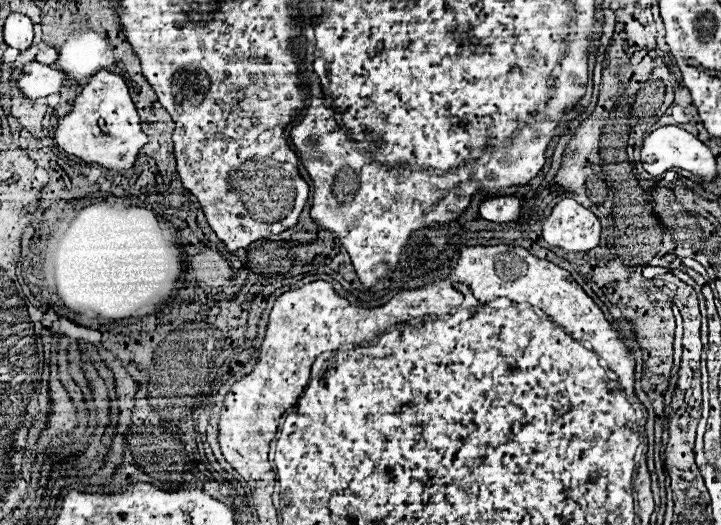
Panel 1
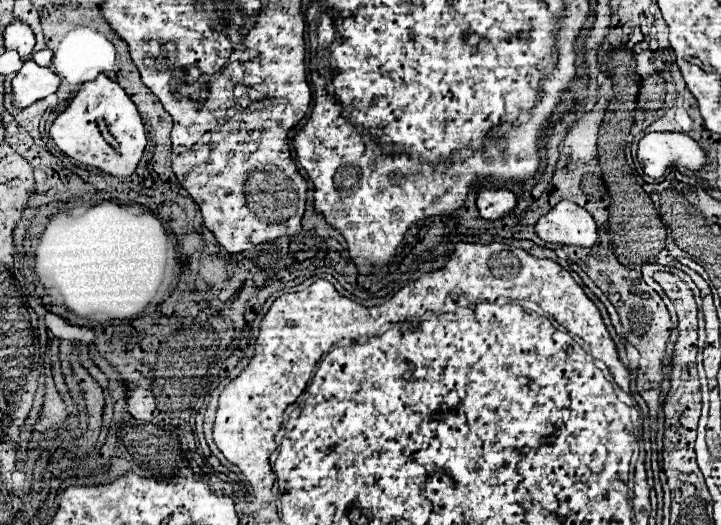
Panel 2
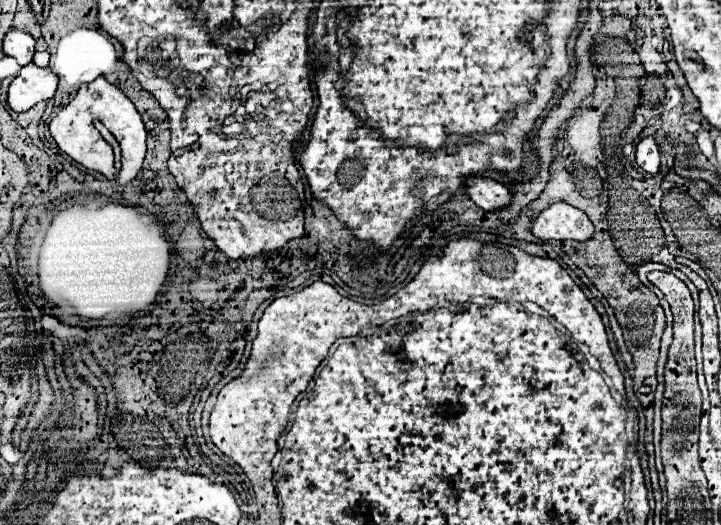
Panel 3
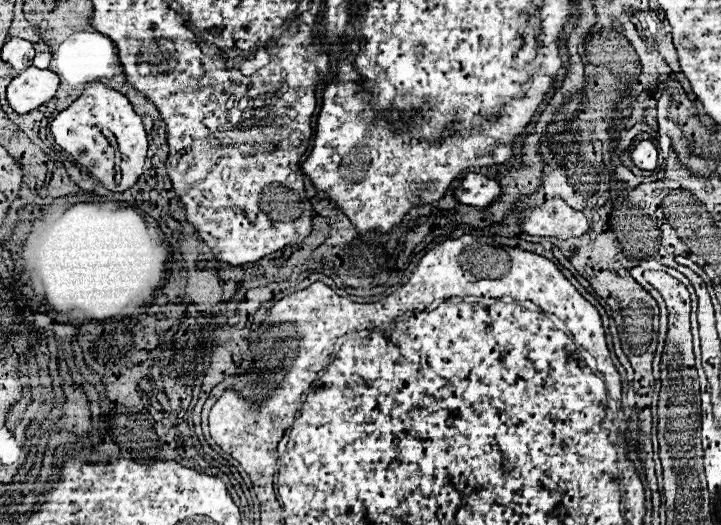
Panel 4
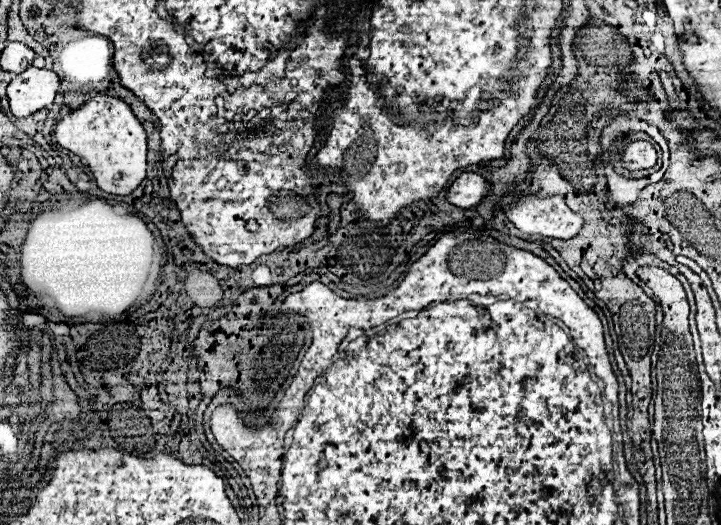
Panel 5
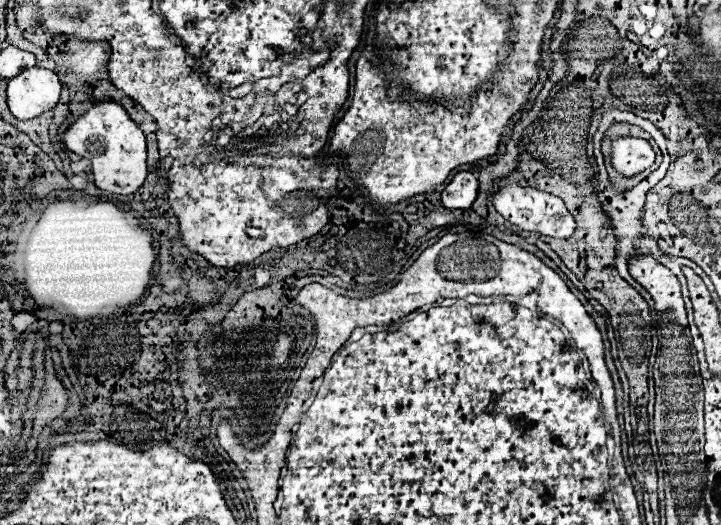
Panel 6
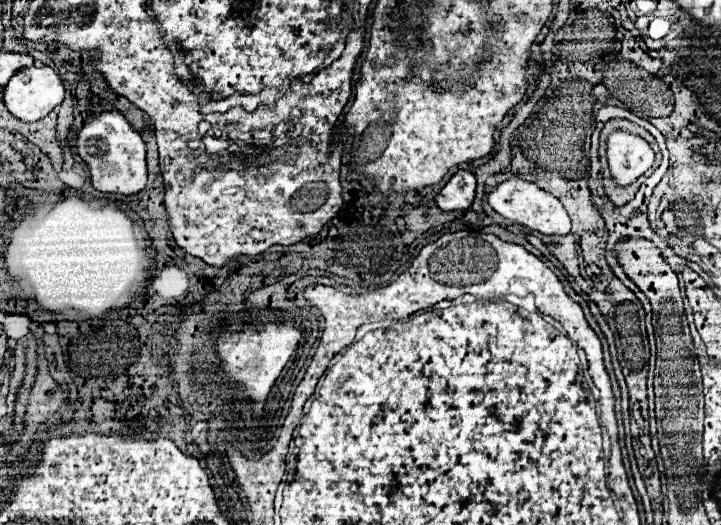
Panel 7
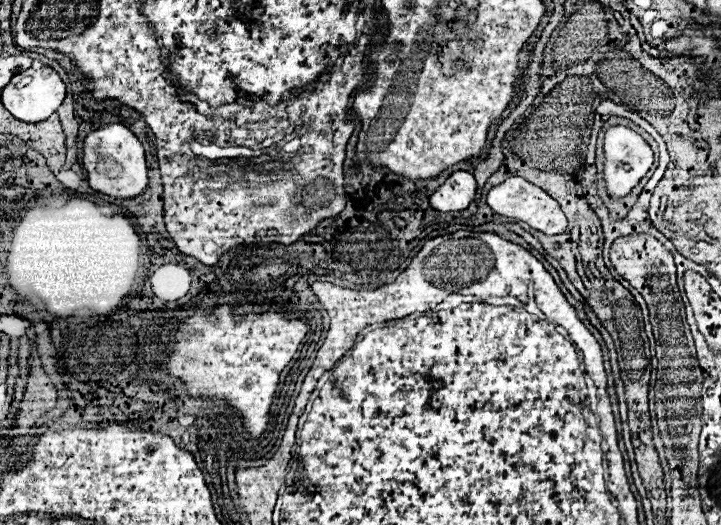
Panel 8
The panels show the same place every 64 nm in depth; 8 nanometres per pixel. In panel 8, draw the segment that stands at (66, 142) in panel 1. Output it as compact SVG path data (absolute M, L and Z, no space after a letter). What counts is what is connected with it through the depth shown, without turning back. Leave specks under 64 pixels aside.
M120 122L106 124L98 130L92 130L84 138L84 154L82 164L88 172L90 186L102 194L116 198L132 198L146 190L148 174L146 174L146 158L142 142Z

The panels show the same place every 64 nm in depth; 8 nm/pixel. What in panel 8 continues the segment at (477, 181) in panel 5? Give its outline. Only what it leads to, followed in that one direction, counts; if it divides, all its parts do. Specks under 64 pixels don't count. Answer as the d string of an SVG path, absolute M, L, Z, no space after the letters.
M454 172L432 196L430 204L440 212L460 212L470 206L476 194L476 180L470 172Z

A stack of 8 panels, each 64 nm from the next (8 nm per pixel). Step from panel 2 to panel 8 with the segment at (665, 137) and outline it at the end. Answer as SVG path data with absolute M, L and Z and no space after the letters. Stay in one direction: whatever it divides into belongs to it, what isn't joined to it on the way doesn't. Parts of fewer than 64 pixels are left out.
M612 126L606 130L604 136L604 180L606 180L606 188L608 194L612 198L622 198L626 196L642 178L644 174L650 170L652 162L654 162L654 152L648 146L648 142L636 134L634 130L626 128L626 126Z

